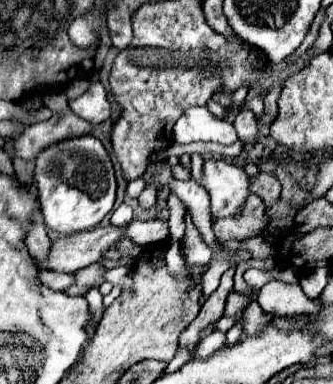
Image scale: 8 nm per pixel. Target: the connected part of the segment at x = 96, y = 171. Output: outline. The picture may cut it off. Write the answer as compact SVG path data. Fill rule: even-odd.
M93 134L51 144L45 152L39 152L35 158L33 182L39 192L45 226L61 234L75 234L95 228L115 202L113 164L101 140L97 140ZM63 152L71 154L71 170L65 170L63 166Z

